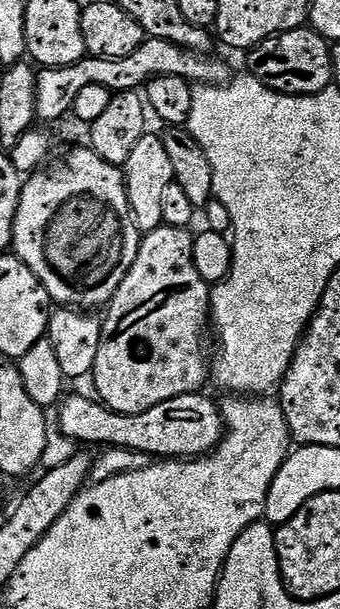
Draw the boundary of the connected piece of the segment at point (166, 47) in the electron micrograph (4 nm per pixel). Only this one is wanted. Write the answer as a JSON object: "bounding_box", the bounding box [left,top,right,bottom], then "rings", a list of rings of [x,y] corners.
{"bounding_box":[35,38,233,123],"rings":[[[144,38],[143,44],[129,57],[116,59],[96,59],[84,57],[79,63],[68,67],[48,67],[40,70],[35,77],[35,118],[39,123],[55,123],[58,119],[71,115],[71,106],[77,93],[85,89],[85,85],[105,85],[112,93],[134,91],[142,88],[157,75],[185,79],[191,85],[205,87],[221,87],[231,82],[233,71],[230,71],[221,60],[211,55],[199,55],[196,51],[187,51],[184,47],[173,45],[169,41]]]}

